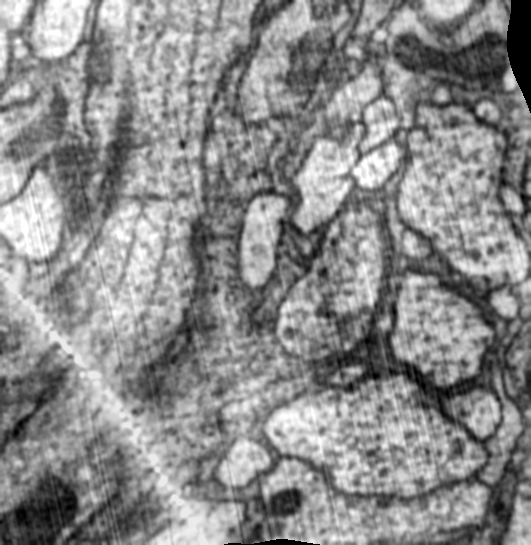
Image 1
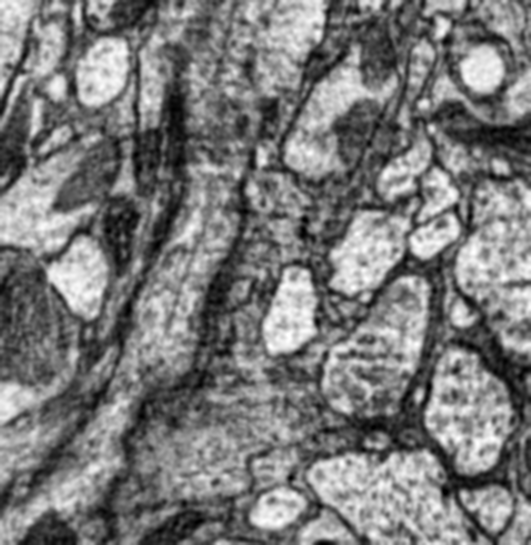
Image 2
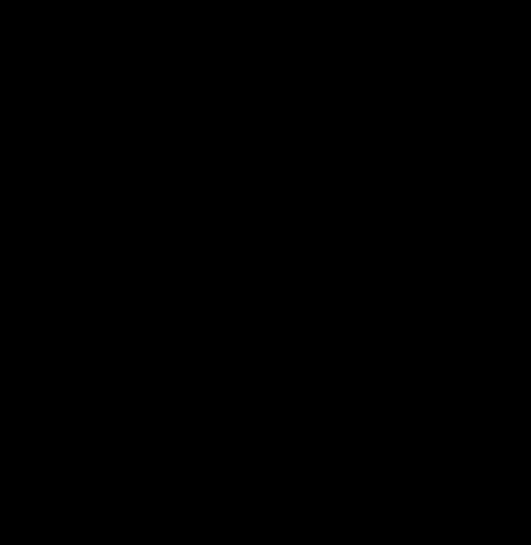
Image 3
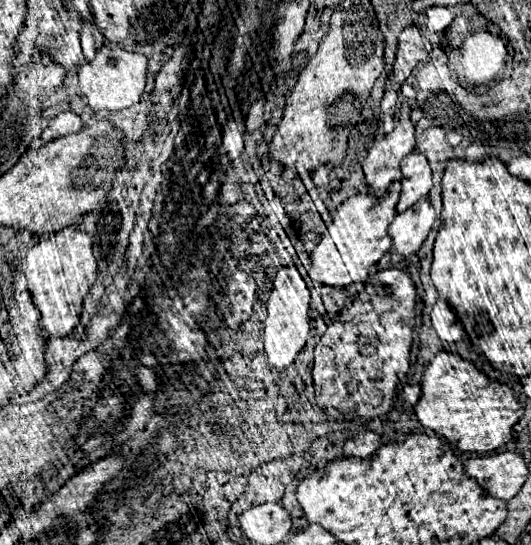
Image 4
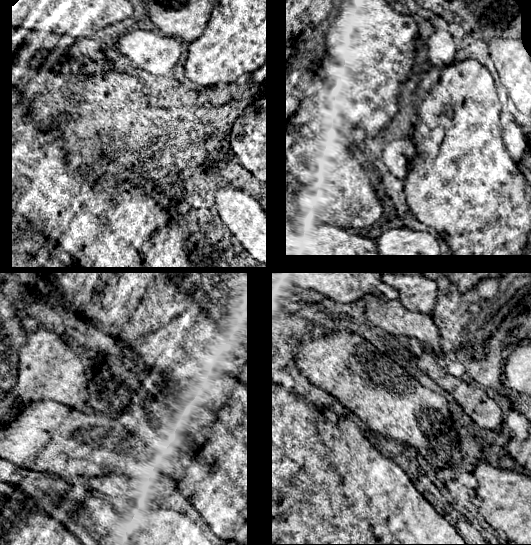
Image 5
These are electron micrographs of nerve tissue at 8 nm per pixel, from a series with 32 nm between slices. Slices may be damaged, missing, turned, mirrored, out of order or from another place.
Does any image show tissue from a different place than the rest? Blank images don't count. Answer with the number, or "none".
none

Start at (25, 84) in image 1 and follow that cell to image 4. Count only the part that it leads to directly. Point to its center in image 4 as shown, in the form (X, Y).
(69, 123)

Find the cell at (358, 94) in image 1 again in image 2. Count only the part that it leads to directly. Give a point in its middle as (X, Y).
(398, 180)

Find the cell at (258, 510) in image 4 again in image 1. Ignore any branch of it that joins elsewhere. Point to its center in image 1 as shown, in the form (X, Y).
(248, 459)

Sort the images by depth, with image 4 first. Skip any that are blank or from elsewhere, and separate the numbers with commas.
4, 2, 5, 1

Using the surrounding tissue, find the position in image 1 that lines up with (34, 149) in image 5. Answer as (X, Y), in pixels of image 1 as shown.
(97, 436)

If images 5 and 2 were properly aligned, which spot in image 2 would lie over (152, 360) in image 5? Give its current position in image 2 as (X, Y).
(172, 223)

